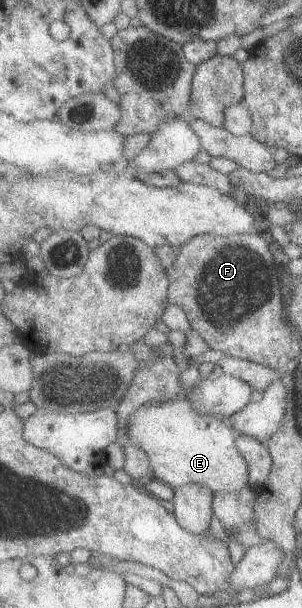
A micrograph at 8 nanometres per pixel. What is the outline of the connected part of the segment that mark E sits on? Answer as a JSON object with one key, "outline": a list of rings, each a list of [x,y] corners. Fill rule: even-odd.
{"outline":[[[189,397],[163,402],[163,405],[147,405],[134,413],[130,421],[131,428],[128,435],[138,446],[146,449],[149,454],[155,476],[175,489],[189,484],[201,484],[211,488],[215,493],[239,492],[250,483],[250,469],[248,461],[239,451],[239,431],[229,425],[226,419],[217,416],[206,416],[195,411],[195,406]]]}

